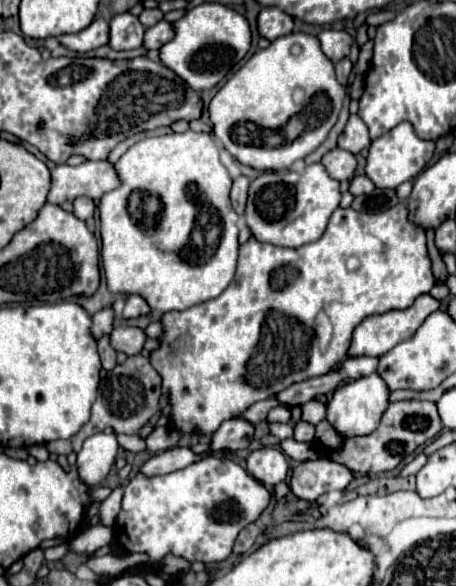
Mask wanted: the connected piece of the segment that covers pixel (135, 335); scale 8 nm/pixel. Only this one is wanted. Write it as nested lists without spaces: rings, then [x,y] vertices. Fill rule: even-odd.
[[[115,326],[111,332],[111,346],[117,352],[125,352],[127,356],[139,354],[143,350],[145,334],[141,328],[129,328],[129,326]]]

